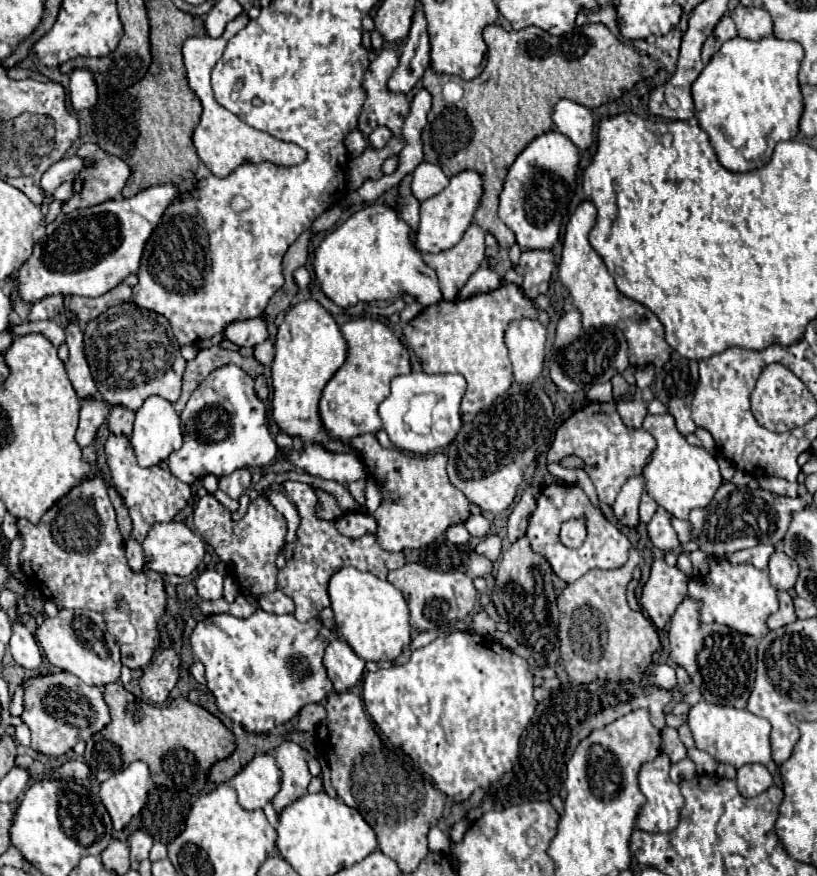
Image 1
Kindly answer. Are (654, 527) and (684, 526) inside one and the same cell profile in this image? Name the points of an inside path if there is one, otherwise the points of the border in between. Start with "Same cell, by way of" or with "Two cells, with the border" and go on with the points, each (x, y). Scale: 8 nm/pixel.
Two cells, with the border (671, 517), (672, 525), (674, 526), (676, 533), (678, 534), (678, 539), (681, 541), (681, 544)

